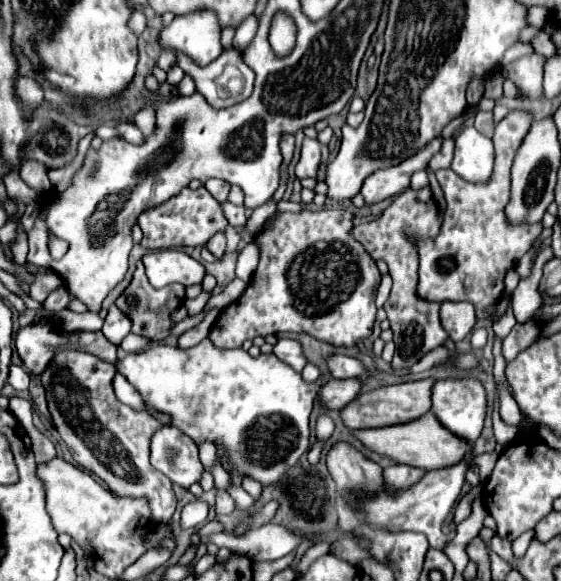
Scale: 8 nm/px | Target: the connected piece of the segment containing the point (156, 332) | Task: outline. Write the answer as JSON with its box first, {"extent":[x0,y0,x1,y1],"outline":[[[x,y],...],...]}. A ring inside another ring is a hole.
{"extent":[115,261,185,341],"outline":[[[139,261],[137,263],[137,269],[133,273],[133,279],[131,283],[127,285],[127,289],[123,291],[123,295],[119,295],[119,299],[115,301],[115,305],[119,305],[119,309],[123,309],[123,313],[127,313],[127,317],[133,321],[133,329],[131,333],[137,333],[137,335],[145,335],[149,337],[151,341],[161,341],[165,339],[169,333],[169,327],[173,325],[169,315],[173,309],[181,307],[185,301],[185,287],[181,287],[179,283],[173,283],[169,287],[163,287],[163,289],[155,289],[151,287],[147,275],[145,275],[145,267],[143,263]]]}

